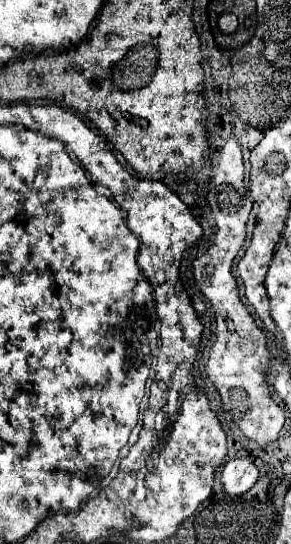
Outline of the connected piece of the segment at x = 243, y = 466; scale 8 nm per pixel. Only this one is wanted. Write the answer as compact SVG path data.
M249 457L231 459L225 463L225 467L221 471L223 489L231 497L237 497L237 495L243 495L245 491L249 491L255 485L257 477L259 477L259 471Z

